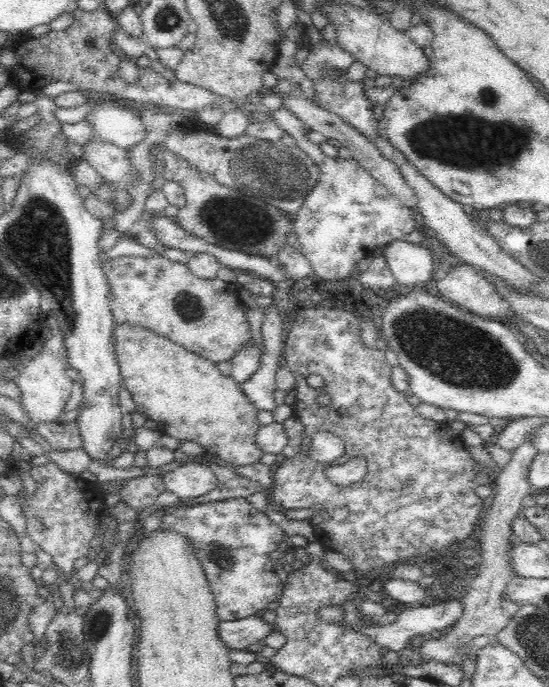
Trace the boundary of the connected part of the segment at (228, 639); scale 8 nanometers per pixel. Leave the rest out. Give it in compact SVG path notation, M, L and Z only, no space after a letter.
M260 616L243 618L235 621L219 622L219 637L231 651L245 650L251 644L260 642L277 626L263 621Z

